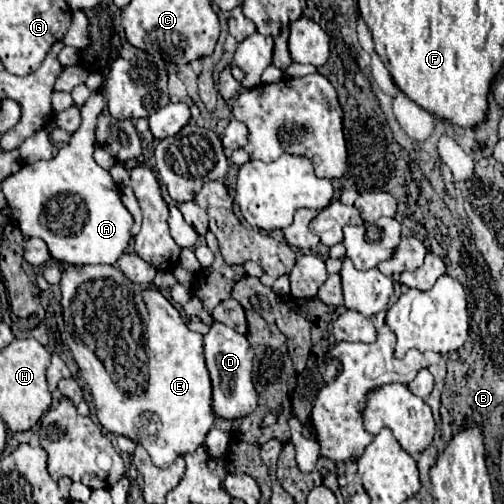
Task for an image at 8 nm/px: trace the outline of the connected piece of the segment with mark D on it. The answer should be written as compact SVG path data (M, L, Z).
M214 323L204 335L204 355L206 367L212 379L212 411L216 417L234 421L252 415L258 407L258 393L252 385L252 359L254 351L248 339L224 323Z

